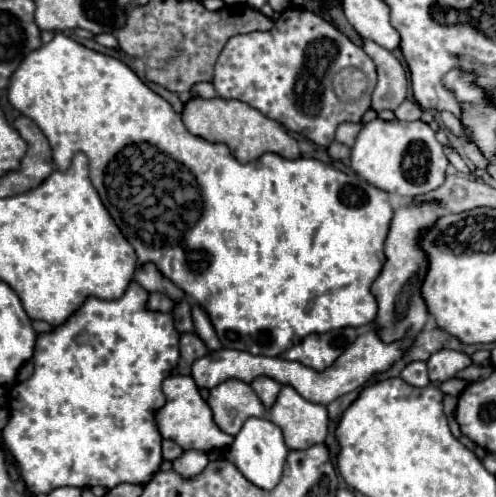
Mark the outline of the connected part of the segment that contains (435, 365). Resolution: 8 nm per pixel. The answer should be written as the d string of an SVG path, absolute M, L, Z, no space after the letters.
M439 350L427 360L429 380L433 384L441 384L453 376L457 376L465 366L471 364L471 358L463 352L455 350Z

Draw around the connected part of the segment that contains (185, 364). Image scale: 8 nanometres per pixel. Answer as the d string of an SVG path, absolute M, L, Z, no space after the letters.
M181 334L179 338L179 364L177 364L177 372L179 374L189 374L191 372L191 364L207 354L207 348L203 344L203 340L199 340L197 334Z

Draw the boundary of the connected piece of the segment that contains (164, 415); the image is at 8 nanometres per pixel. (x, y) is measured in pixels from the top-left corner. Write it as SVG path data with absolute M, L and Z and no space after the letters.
M169 376L165 380L165 406L161 406L159 410L155 410L155 426L159 430L159 434L163 438L169 438L173 442L177 442L183 450L211 450L211 448L227 448L231 444L231 436L227 436L225 432L221 432L217 428L217 424L213 422L211 410L207 406L207 402L201 398L195 382L191 376Z

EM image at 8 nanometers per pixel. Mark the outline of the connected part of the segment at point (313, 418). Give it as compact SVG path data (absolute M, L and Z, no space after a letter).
M291 386L281 388L275 408L269 410L269 420L283 430L289 450L307 450L323 444L329 430L327 408L305 400Z

